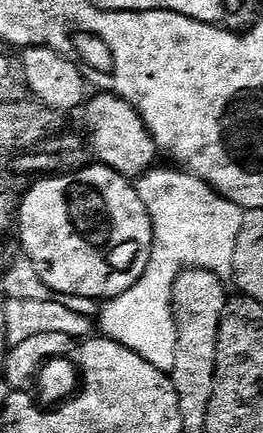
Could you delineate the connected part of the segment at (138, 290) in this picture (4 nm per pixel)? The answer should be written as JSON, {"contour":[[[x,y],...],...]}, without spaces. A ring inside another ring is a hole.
{"contour":[[[154,167],[148,173],[136,178],[135,184],[139,199],[143,199],[143,207],[147,207],[147,215],[151,215],[153,224],[153,246],[149,256],[147,271],[123,295],[113,297],[104,302],[99,309],[99,329],[112,341],[123,343],[135,355],[147,359],[151,367],[172,374],[175,367],[175,347],[177,346],[177,317],[173,307],[173,288],[182,273],[187,269],[206,269],[216,277],[229,279],[233,276],[235,263],[235,239],[239,239],[239,227],[243,227],[245,210],[231,203],[226,197],[220,197],[205,181],[177,167],[160,169]]]}

